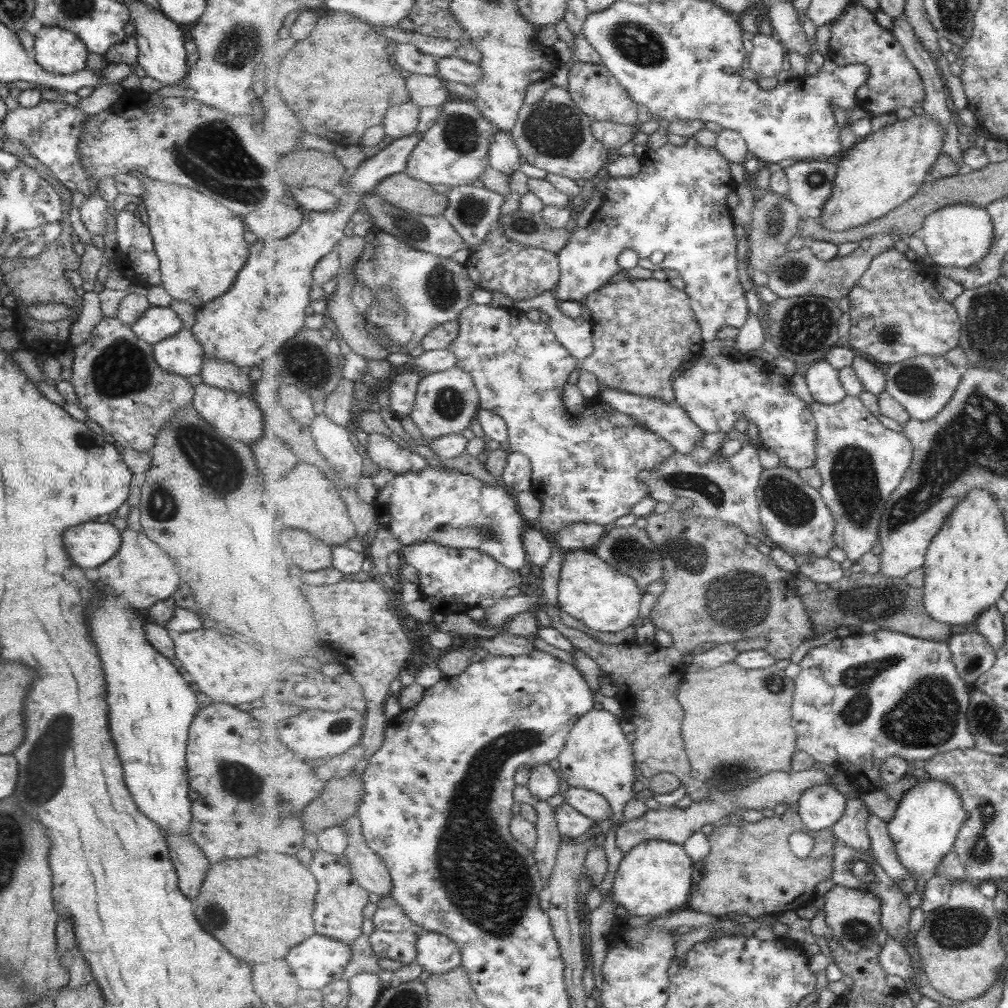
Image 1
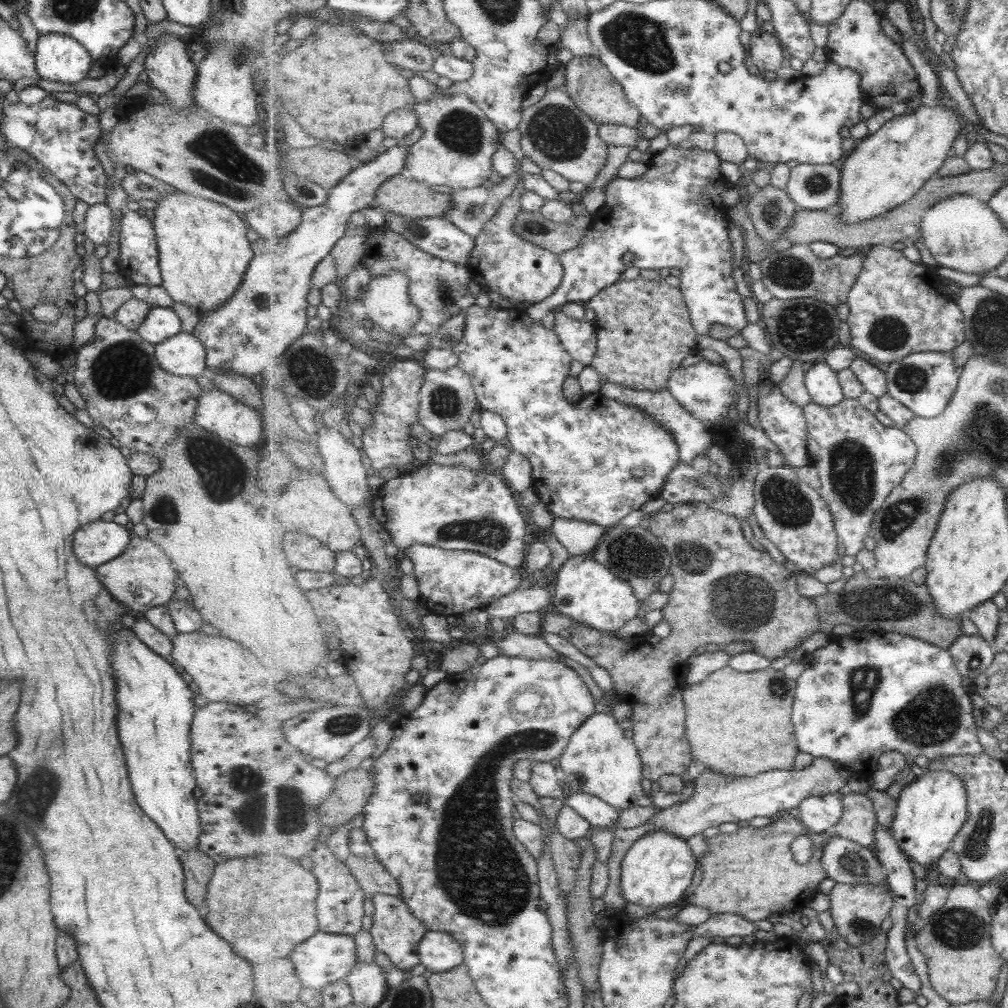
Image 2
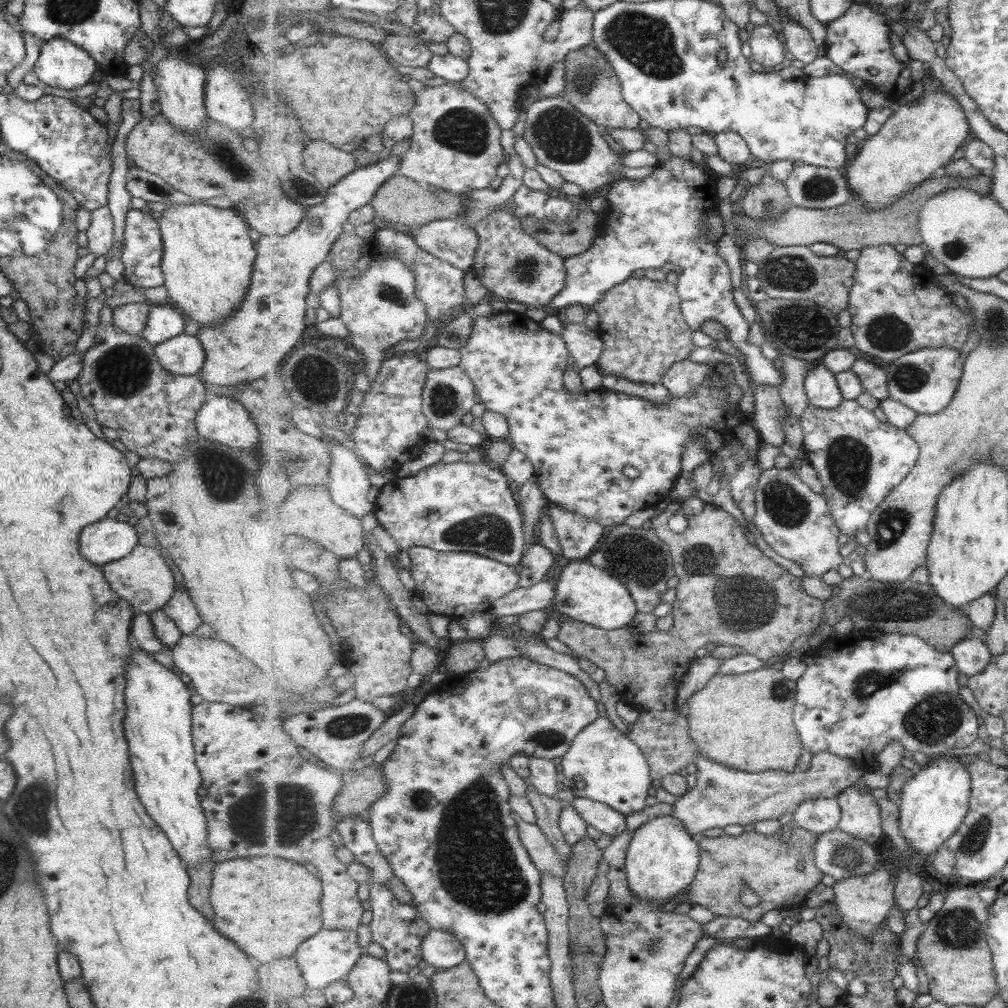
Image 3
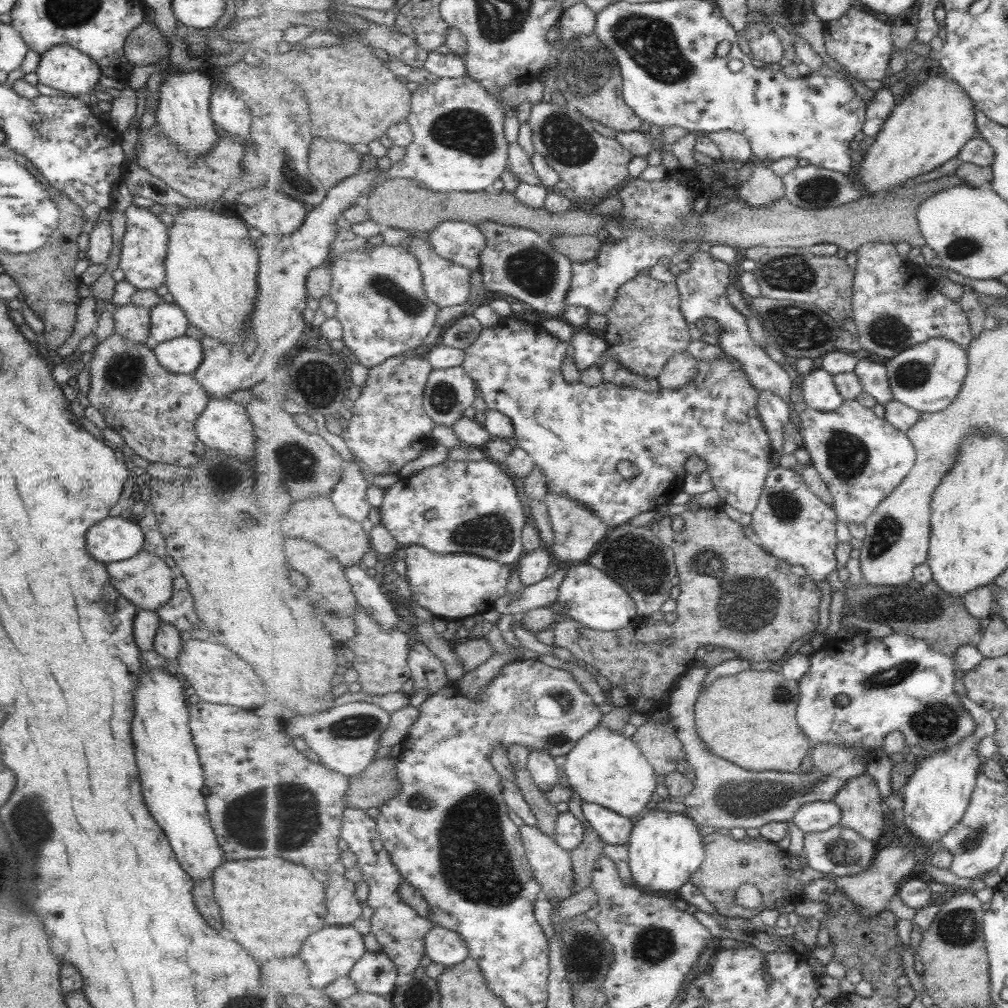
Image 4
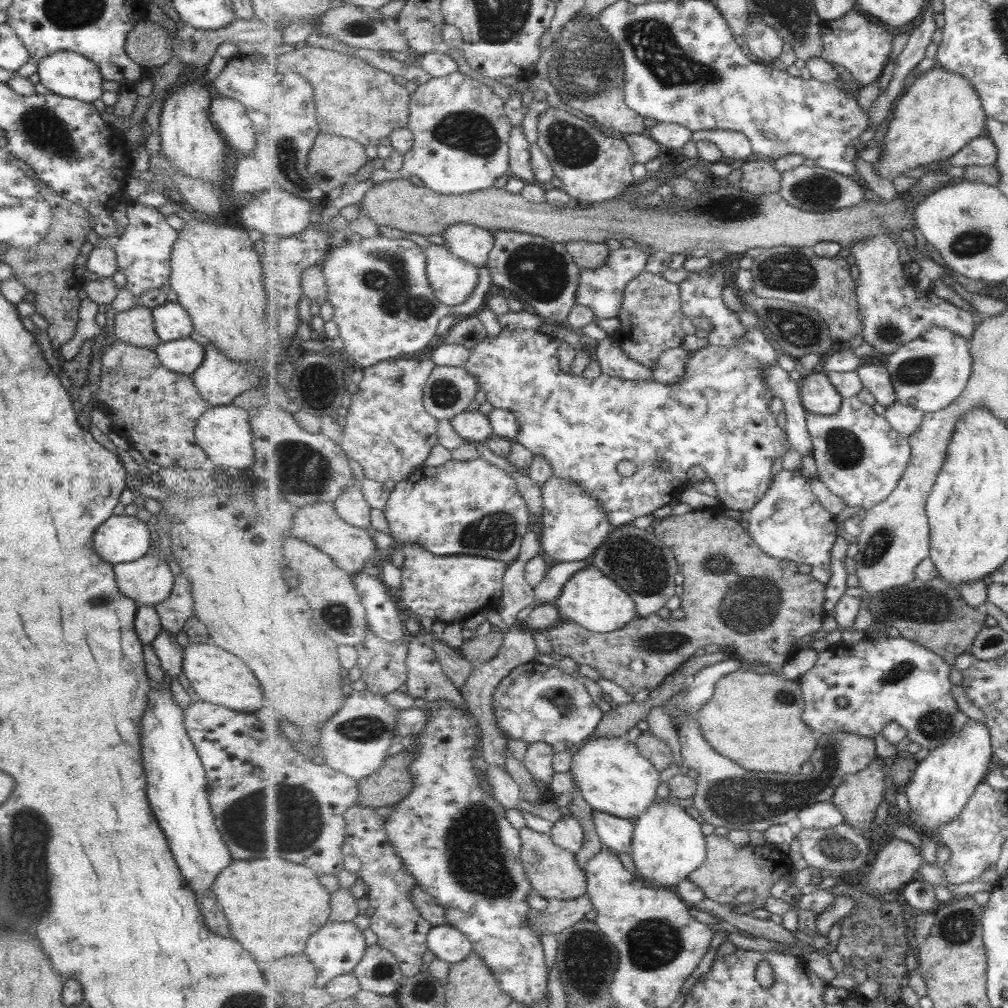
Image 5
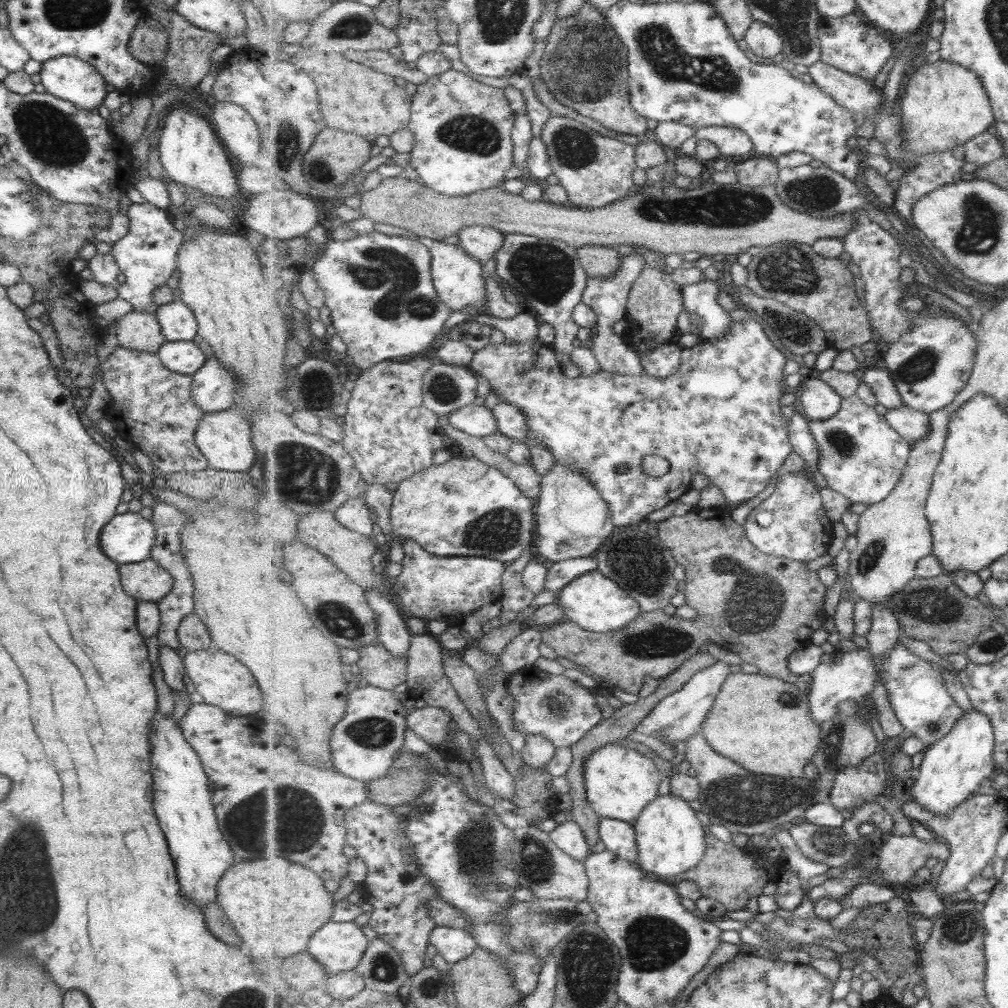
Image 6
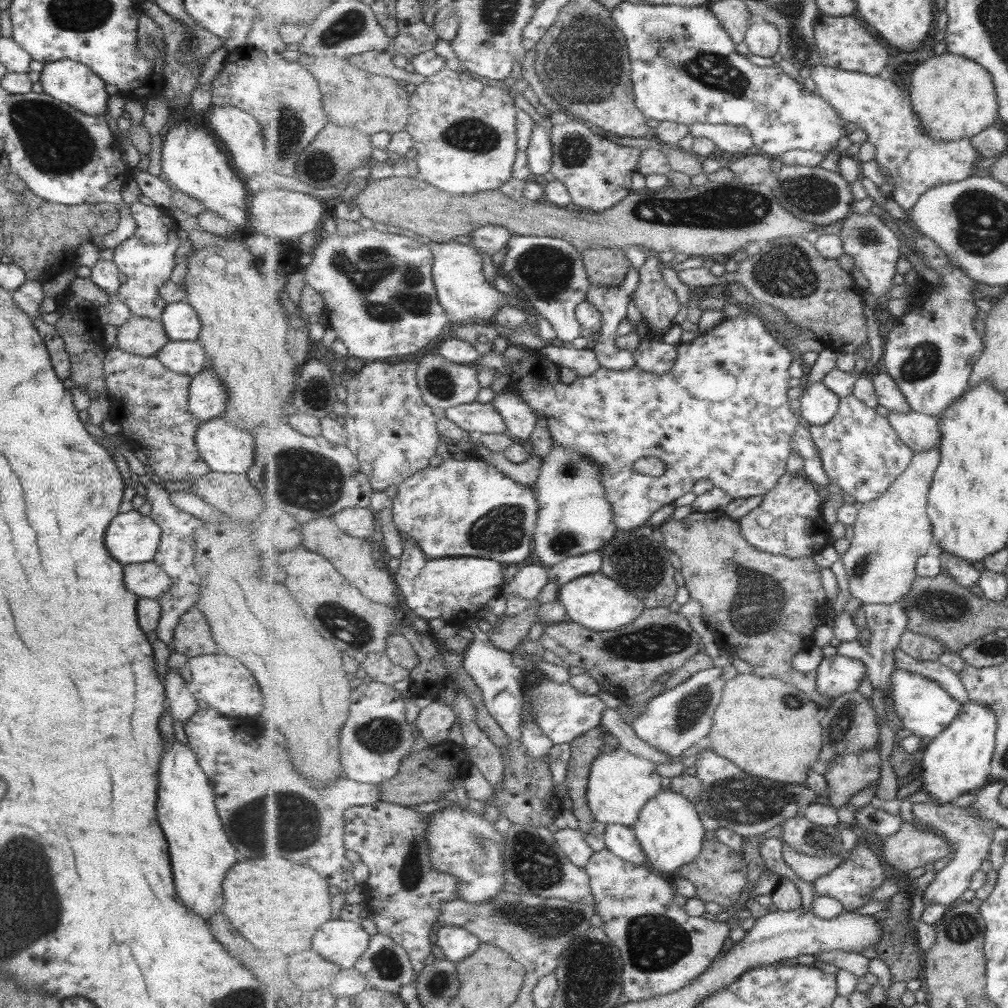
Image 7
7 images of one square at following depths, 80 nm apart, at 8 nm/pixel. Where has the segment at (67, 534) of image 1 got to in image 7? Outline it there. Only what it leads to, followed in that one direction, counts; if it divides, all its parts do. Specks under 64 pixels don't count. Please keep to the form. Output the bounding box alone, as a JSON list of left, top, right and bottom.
[103,510,160,565]

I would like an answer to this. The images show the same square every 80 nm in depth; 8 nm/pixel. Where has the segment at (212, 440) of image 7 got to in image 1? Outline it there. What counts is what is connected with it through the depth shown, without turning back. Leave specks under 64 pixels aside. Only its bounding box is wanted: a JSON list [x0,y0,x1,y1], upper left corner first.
[191,383,264,443]

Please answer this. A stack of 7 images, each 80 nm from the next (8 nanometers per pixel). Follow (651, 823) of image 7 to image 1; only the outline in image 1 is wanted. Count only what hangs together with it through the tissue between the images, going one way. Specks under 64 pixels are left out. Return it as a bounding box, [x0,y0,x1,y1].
[613,840,693,916]

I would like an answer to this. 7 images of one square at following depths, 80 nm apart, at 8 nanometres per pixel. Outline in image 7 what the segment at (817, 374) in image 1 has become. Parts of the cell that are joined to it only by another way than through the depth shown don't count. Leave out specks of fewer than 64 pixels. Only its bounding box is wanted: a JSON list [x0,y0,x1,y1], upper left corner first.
[799,381,841,425]

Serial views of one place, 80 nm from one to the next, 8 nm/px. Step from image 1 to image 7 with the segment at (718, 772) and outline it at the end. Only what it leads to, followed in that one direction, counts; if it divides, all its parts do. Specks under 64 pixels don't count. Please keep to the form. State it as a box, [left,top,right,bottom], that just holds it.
[707,672,824,785]

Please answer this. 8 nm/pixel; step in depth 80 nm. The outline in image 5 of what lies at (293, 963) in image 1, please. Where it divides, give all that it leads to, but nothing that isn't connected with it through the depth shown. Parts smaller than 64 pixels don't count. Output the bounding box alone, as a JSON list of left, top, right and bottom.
[305,920,368,988]

